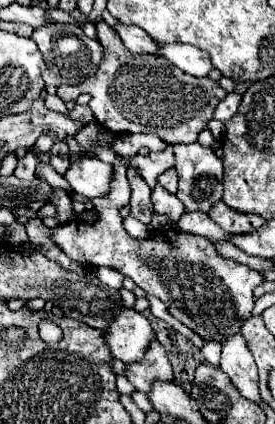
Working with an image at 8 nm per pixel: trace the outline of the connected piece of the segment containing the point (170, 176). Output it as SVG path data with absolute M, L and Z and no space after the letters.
M171 168L171 170L167 170L167 172L163 172L161 176L159 176L159 180L157 180L167 192L171 192L171 194L175 194L177 192L177 172L175 172L175 168Z

